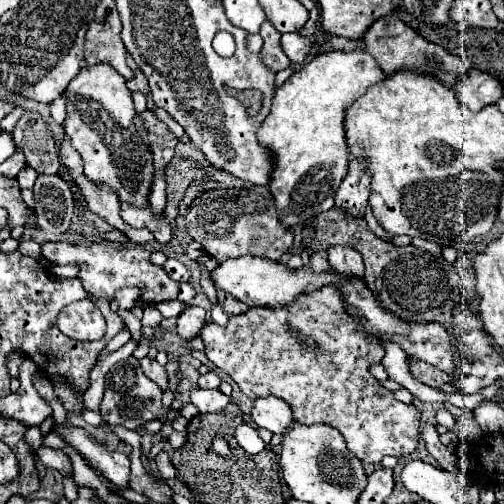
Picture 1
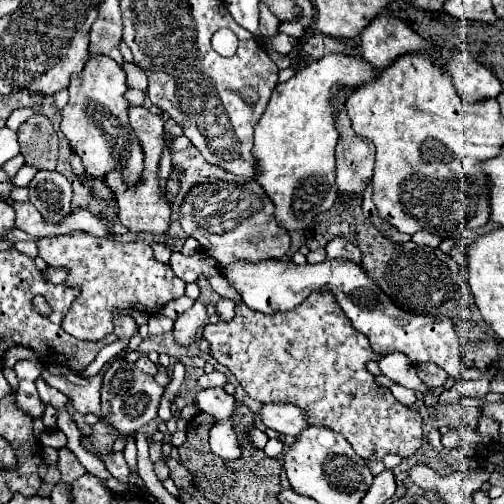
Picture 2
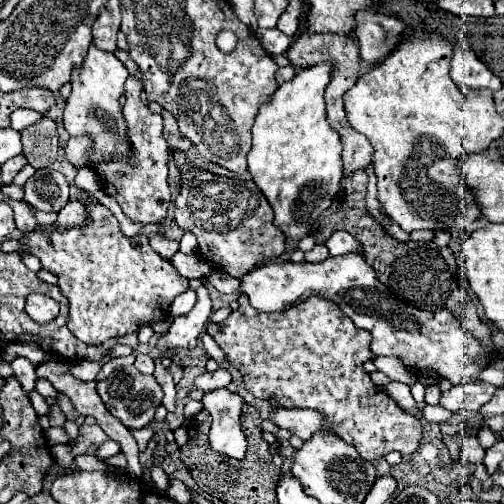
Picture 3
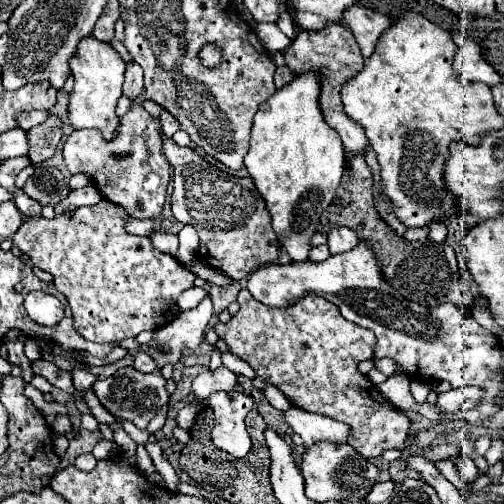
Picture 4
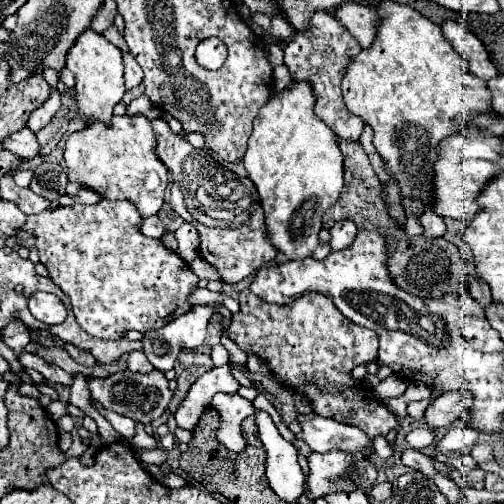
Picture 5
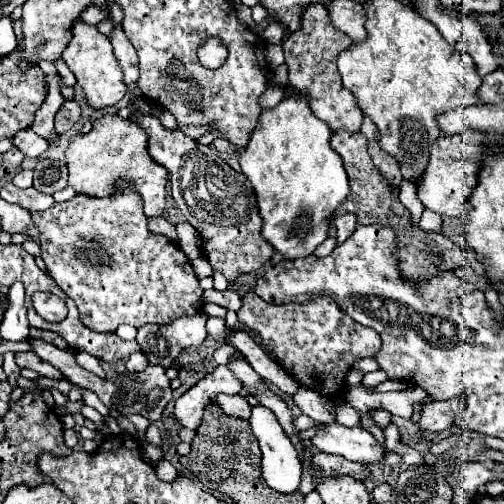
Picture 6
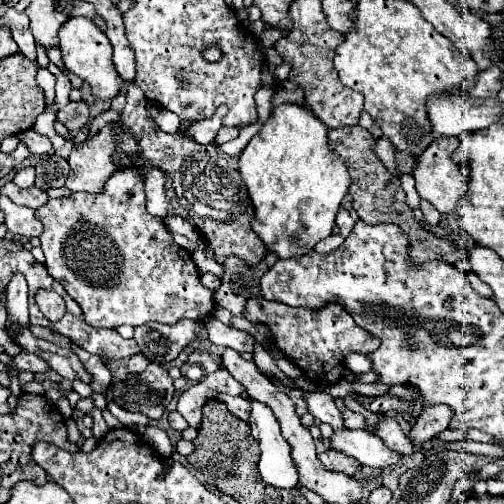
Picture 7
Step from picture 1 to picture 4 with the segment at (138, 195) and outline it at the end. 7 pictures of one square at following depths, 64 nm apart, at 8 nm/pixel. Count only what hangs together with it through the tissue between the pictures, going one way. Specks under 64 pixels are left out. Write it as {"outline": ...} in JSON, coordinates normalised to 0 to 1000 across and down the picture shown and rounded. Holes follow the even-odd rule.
{"outline":[[[167,75],[155,95],[155,111],[139,119],[143,151],[147,151],[147,179],[139,183],[135,206],[135,242],[147,258],[163,254],[190,254],[198,258],[202,274],[214,282],[226,274],[230,254],[238,250],[238,234],[230,230],[230,202],[242,190],[242,163],[250,127],[242,123],[238,107],[218,87],[198,87],[194,79]]]}

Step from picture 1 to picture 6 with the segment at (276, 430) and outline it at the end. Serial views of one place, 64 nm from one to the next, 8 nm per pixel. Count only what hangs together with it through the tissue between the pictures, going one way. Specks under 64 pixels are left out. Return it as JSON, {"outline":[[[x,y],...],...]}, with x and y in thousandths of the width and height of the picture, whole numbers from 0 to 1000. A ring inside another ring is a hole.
{"outline":[[[671,837],[639,841],[627,849],[627,861],[615,869],[619,885],[647,901],[675,901],[698,917],[754,917],[762,909],[758,889],[742,873],[742,865],[718,845],[687,849]]]}

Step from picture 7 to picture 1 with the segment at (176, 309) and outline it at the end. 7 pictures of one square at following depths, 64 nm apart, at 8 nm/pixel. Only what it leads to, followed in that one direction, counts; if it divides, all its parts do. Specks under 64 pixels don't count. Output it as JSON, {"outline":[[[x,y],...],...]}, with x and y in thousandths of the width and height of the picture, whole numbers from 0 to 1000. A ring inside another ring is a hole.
{"outline":[[[115,480],[115,484],[83,484],[83,508],[103,520],[103,524],[155,524],[159,544],[155,552],[163,556],[167,571],[194,587],[194,591],[214,591],[222,595],[222,583],[242,571],[242,567],[286,567],[278,579],[282,599],[313,603],[325,595],[345,595],[353,587],[353,560],[345,560],[317,528],[302,528],[294,520],[298,500],[290,500],[282,488],[226,488],[226,484],[187,484],[187,480],[167,480],[167,484],[135,484],[135,480]],[[163,595],[135,605],[115,623],[115,651],[143,675],[183,679],[206,667],[210,635],[179,595]]]}

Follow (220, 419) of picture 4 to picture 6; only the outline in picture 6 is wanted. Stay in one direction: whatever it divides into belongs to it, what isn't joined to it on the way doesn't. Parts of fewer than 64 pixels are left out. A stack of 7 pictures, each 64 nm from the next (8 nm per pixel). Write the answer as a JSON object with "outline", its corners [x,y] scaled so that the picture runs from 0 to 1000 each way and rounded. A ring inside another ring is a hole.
{"outline":[[[437,782],[429,790],[429,802],[444,813],[448,825],[460,829],[492,829],[500,817],[500,806],[492,802],[492,794],[484,786],[452,786],[452,782]]]}

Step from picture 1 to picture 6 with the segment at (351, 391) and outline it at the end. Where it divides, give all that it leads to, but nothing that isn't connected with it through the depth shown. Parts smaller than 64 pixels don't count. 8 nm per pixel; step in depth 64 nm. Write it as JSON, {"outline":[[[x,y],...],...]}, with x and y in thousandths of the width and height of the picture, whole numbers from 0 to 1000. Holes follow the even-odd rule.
{"outline":[[[488,579],[480,587],[472,635],[480,643],[476,655],[488,655],[500,671],[504,663],[516,663],[516,679],[508,671],[504,679],[520,683],[595,766],[623,774],[643,790],[683,790],[690,774],[687,766],[690,734],[702,726],[702,718],[730,706],[746,706],[746,698],[754,694],[754,667],[738,659],[738,651],[722,651],[718,643],[690,635],[690,627],[683,627],[683,619],[675,619],[675,611],[667,611],[667,599],[659,599],[651,587],[627,587],[607,603],[532,603],[516,595],[516,587],[508,587],[504,579]],[[734,813],[730,821],[738,825],[742,841],[746,841],[750,849],[758,849],[758,853],[778,837],[778,821],[774,821],[774,817],[766,817],[766,813]]]}

